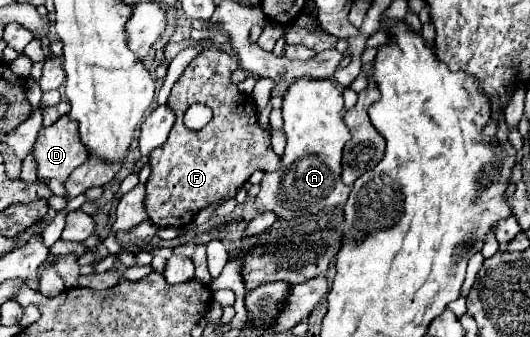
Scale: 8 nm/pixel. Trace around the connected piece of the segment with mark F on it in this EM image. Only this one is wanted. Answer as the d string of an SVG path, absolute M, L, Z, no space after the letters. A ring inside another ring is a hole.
M210 47L194 57L174 83L168 107L176 115L176 123L168 141L150 153L152 175L146 183L144 207L154 225L186 227L206 205L218 199L232 199L256 169L276 171L282 167L280 157L270 147L270 135L258 125L254 99L248 99L230 81L236 69L236 57L218 47ZM194 103L204 103L214 111L212 121L200 131L188 129L182 121L186 109Z

